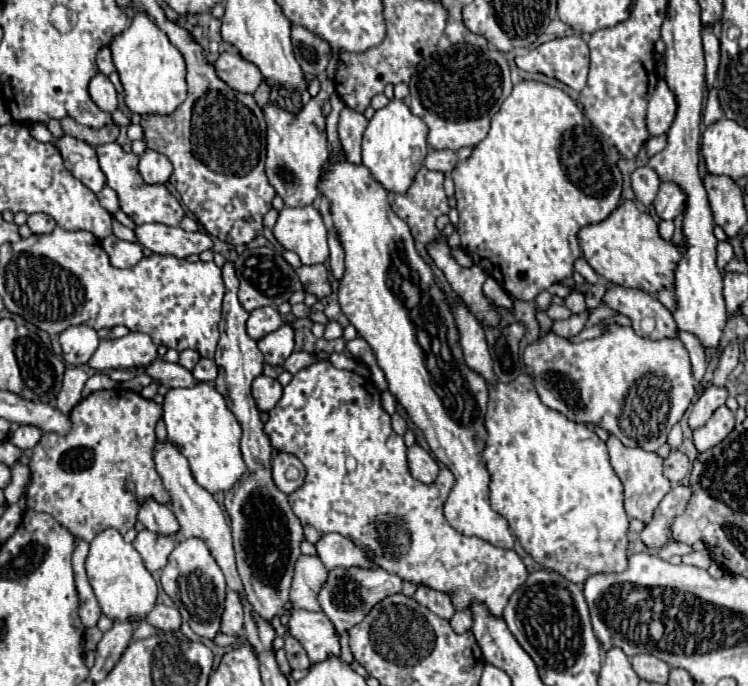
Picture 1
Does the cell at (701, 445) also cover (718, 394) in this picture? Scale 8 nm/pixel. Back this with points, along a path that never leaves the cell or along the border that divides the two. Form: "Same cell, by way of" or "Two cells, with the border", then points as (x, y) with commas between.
Two cells, with the border (692, 430), (704, 426), (705, 422), (709, 421), (709, 418), (711, 418), (713, 412), (719, 406), (726, 405)

